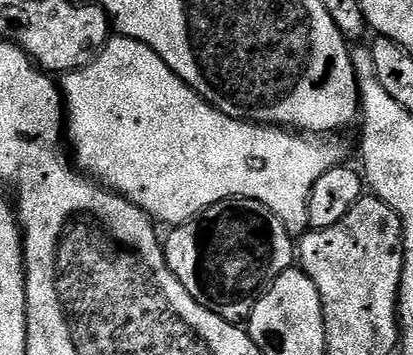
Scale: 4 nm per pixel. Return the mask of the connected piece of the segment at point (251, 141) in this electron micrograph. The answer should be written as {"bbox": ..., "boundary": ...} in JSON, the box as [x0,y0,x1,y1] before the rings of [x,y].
{"bbox":[60,35,343,233],"boundary":[[[127,35],[107,39],[104,49],[92,62],[75,71],[65,72],[60,79],[60,90],[64,104],[64,131],[72,144],[72,159],[77,170],[85,173],[95,183],[114,191],[117,195],[123,195],[129,203],[134,203],[145,215],[149,215],[159,224],[186,223],[189,219],[197,217],[204,209],[217,203],[223,203],[226,199],[251,199],[267,207],[291,233],[305,232],[310,227],[308,197],[312,193],[312,185],[316,185],[316,181],[320,181],[320,177],[324,177],[324,173],[328,173],[328,169],[337,167],[343,162],[342,147],[330,140],[333,138],[307,137],[305,134],[295,133],[290,129],[267,127],[265,123],[249,123],[247,119],[233,119],[220,113],[220,109],[216,109],[211,103],[204,101],[204,97],[200,97],[200,93],[196,93],[188,84],[180,81],[180,77],[176,77],[176,73],[172,73],[172,69],[168,69],[168,65],[164,65],[164,61],[152,48],[140,41],[128,38]]]}

